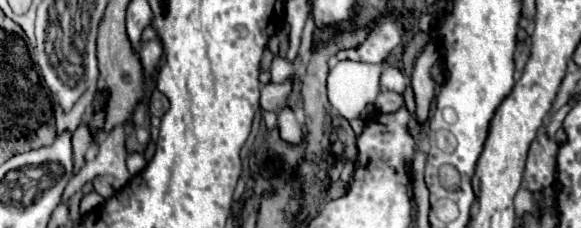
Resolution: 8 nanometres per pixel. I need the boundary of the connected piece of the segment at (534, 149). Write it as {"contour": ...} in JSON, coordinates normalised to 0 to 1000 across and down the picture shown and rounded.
{"contour":[[[926,583],[912,636],[902,785],[909,794],[912,838],[933,838],[947,820],[957,768],[957,618],[943,610],[936,583]]]}

